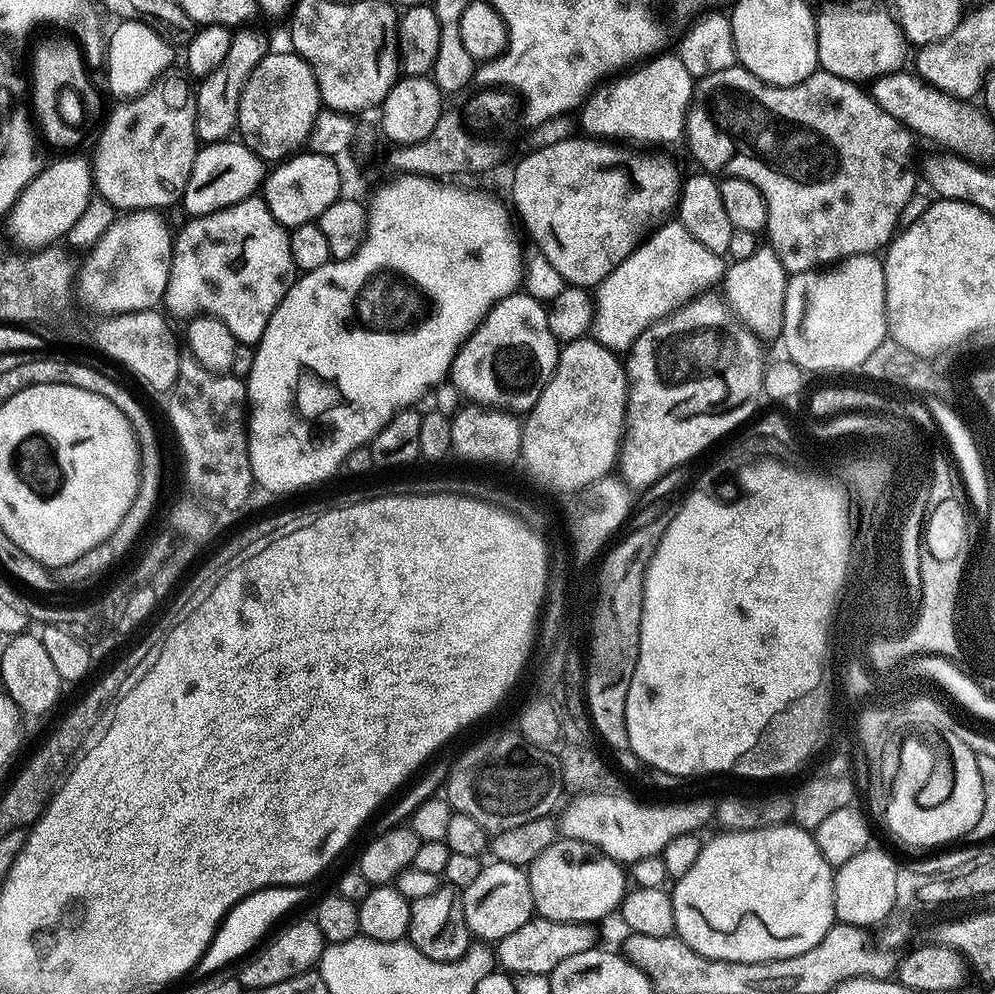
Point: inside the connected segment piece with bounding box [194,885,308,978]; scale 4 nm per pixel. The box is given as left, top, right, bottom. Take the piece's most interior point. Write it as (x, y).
(246, 925)

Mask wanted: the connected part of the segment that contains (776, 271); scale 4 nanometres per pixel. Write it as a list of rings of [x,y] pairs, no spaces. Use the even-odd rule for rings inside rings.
[[[771,246],[757,247],[756,252],[748,258],[732,260],[727,265],[722,281],[722,296],[728,311],[761,342],[781,339],[788,277],[789,273],[784,271],[783,262],[776,257],[776,252]]]

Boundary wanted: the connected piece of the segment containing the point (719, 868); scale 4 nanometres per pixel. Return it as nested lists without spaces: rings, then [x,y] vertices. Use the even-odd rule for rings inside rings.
[[[796,823],[779,824],[769,828],[754,828],[745,832],[734,832],[724,830],[712,841],[705,843],[701,847],[698,859],[694,861],[694,866],[686,870],[670,888],[672,905],[674,906],[674,922],[676,923],[675,935],[685,940],[694,951],[711,960],[725,960],[726,962],[770,962],[771,960],[781,960],[782,958],[794,958],[798,954],[806,954],[810,946],[818,946],[833,924],[837,923],[836,907],[834,906],[834,869],[832,865],[822,858],[822,850],[818,850],[815,835],[807,828],[800,828]]]

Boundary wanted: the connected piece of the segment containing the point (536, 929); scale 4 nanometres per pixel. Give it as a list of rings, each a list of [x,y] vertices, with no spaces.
[[[533,918],[526,926],[518,926],[511,934],[506,934],[495,945],[495,959],[508,973],[517,977],[522,975],[548,976],[558,966],[558,962],[566,962],[573,954],[582,954],[586,950],[597,947],[595,923],[579,924],[578,922],[554,922],[543,918]]]

